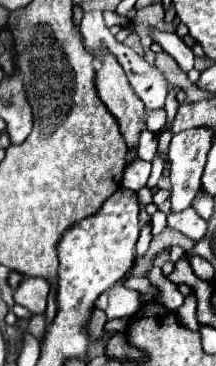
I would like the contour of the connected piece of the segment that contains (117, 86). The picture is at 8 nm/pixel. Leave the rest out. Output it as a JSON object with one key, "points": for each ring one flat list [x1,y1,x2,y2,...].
{"points":[[108,49,100,53,98,61,100,61,96,71,98,97,116,117,126,145,136,147,140,131,144,129,144,105,132,91,118,59,112,53,108,53]]}

